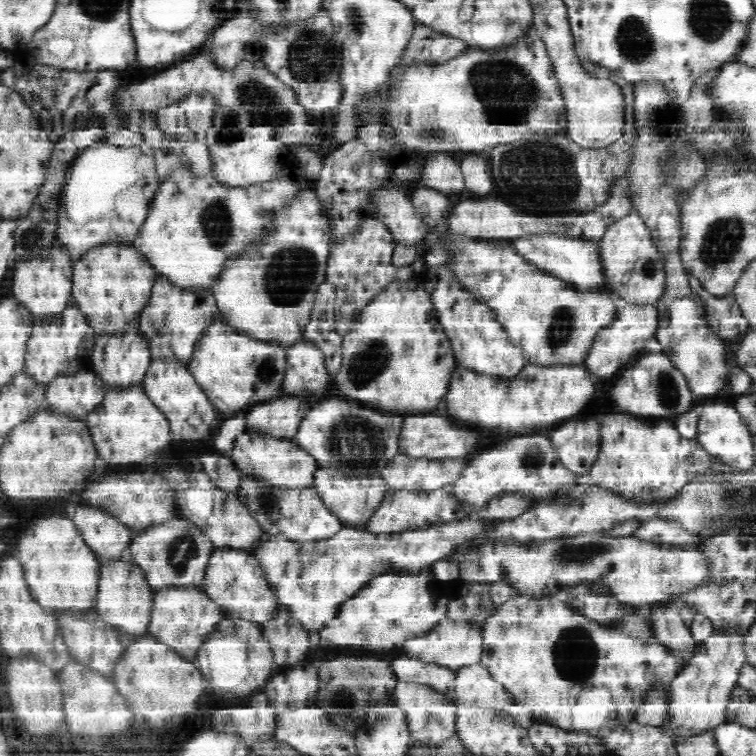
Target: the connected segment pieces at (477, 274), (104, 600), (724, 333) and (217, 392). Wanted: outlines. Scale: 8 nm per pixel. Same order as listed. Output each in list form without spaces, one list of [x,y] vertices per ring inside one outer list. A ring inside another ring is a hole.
[[[464,239],[460,244],[461,252],[455,258],[456,264],[448,265],[458,274],[466,289],[474,289],[478,298],[489,304],[497,312],[497,320],[510,334],[510,339],[516,347],[522,349],[527,362],[538,365],[578,364],[587,357],[594,346],[596,336],[614,320],[618,311],[611,296],[581,292],[562,278],[549,274],[545,269],[534,265],[529,257],[522,256],[513,245],[494,248],[485,240],[470,241]]]
[[[132,559],[106,561],[100,568],[94,607],[98,609],[102,620],[118,629],[135,636],[147,633],[153,588],[148,584],[146,573]]]
[[[690,276],[690,288],[694,296],[698,296],[704,302],[706,318],[714,334],[718,334],[722,340],[724,338],[734,338],[746,328],[750,329],[749,320],[743,315],[740,305],[736,303],[736,298],[732,292],[724,296],[714,296],[702,288],[702,282],[694,276]]]
[[[220,312],[203,330],[188,361],[189,371],[205,389],[213,406],[224,414],[284,394],[282,374],[286,368],[286,350],[282,350],[280,344],[240,333],[225,321]]]

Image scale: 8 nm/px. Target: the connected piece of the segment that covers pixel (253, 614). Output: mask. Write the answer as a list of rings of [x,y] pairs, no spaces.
[[[220,546],[210,552],[208,561],[202,589],[216,604],[219,604],[224,611],[235,612],[244,620],[261,623],[266,618],[272,618],[278,600],[269,587],[270,584],[259,560],[254,555],[242,548]]]

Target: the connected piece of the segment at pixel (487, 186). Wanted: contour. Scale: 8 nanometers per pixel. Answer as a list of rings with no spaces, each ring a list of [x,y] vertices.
[[[467,156],[461,161],[465,180],[465,195],[486,196],[492,190],[492,178],[488,162],[480,156]]]

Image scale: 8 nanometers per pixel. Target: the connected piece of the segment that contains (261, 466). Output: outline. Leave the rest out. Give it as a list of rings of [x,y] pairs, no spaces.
[[[246,426],[234,440],[230,457],[237,468],[245,468],[246,472],[261,473],[280,488],[312,487],[312,476],[318,466],[317,460],[301,444],[295,436],[277,436],[277,433],[265,432],[264,428]]]

